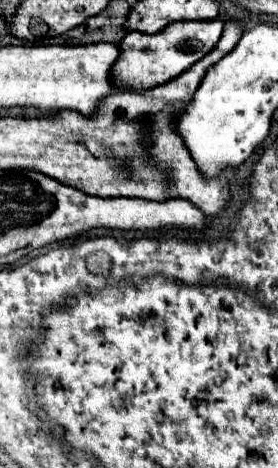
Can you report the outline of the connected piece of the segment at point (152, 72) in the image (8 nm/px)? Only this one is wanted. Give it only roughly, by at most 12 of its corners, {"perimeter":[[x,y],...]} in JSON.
{"perimeter":[[222,21],[132,31],[110,69],[116,89],[164,85],[200,61]]}

